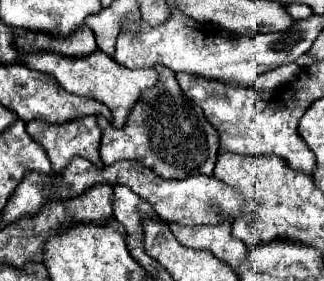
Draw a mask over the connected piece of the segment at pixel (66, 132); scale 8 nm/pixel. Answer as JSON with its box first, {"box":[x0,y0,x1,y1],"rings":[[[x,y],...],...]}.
{"box":[27,116,103,174],"rings":[[[87,116],[85,120],[73,120],[71,124],[63,124],[63,126],[51,126],[51,124],[45,124],[41,120],[31,120],[27,126],[27,132],[29,136],[39,142],[49,160],[51,160],[51,166],[53,166],[53,172],[55,174],[63,174],[63,170],[69,166],[69,162],[75,158],[75,156],[81,156],[85,160],[89,160],[91,164],[95,166],[103,166],[101,158],[99,158],[99,144],[101,144],[101,128],[97,124],[97,118],[95,116]]]}

